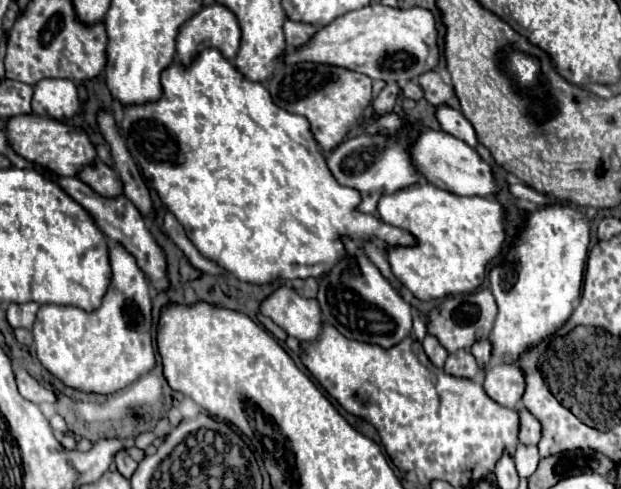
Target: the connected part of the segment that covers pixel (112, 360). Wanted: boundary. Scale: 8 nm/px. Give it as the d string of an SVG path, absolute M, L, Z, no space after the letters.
M121 245L109 247L111 285L103 297L103 303L95 311L83 311L71 305L41 305L33 325L33 337L39 361L63 383L87 393L113 393L155 367L155 353L151 345L151 297L145 273L139 269L137 259Z

